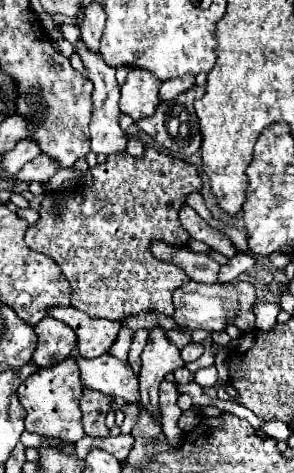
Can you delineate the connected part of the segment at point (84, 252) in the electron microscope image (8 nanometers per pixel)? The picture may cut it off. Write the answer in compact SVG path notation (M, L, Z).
M146 147L144 157L130 157L124 155L110 155L106 163L96 165L90 169L94 175L92 187L80 187L80 191L70 191L74 195L62 195L60 201L60 219L52 215L52 203L56 201L56 195L48 193L40 207L40 221L36 225L30 225L26 231L26 245L32 251L38 251L42 255L48 255L54 259L64 277L70 281L72 287L72 307L88 313L90 317L106 317L106 319L122 319L128 315L136 315L142 311L156 311L164 315L172 315L172 291L178 289L188 275L172 265L158 261L150 253L150 241L160 239L170 245L184 247L184 243L190 239L188 233L178 223L178 211L186 201L186 195L192 191L200 191L202 179L194 165L190 165L184 159L170 157L164 153L158 153L152 147Z

